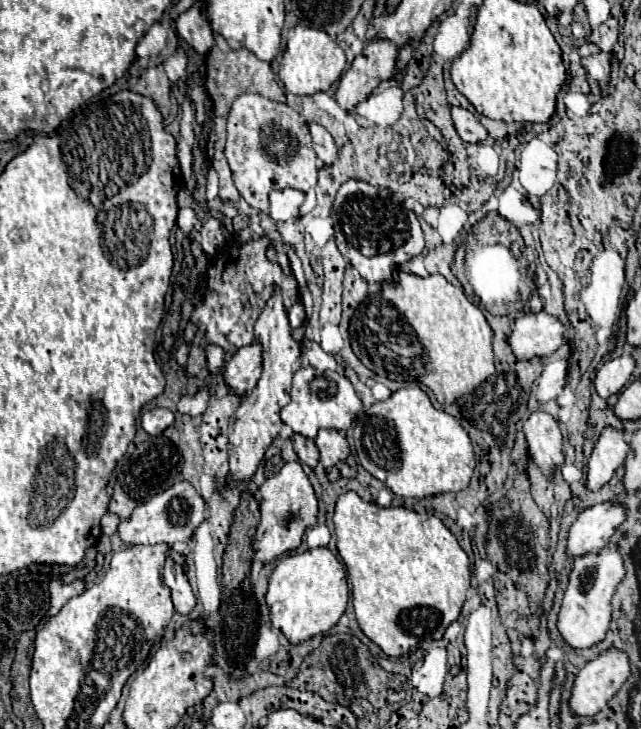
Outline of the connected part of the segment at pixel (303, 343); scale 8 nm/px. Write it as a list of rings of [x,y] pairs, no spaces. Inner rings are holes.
[[[300,340],[300,352],[306,364],[310,364],[316,370],[336,370],[336,360],[332,354],[326,354],[320,344],[316,344],[314,340]]]

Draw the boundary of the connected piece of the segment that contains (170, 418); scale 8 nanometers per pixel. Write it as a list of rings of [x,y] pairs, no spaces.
[[[154,408],[154,410],[144,412],[140,422],[142,422],[142,428],[148,434],[156,436],[156,434],[162,434],[168,426],[174,424],[174,414],[168,408]]]

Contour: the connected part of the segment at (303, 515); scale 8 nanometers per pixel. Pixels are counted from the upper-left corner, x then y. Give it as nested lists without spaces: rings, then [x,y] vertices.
[[[286,462],[278,474],[268,478],[260,486],[260,494],[262,494],[260,524],[256,526],[256,532],[252,536],[252,550],[254,550],[254,560],[268,564],[270,560],[276,560],[278,556],[292,552],[300,546],[304,530],[316,524],[318,500],[314,496],[310,480],[306,478],[298,462]]]

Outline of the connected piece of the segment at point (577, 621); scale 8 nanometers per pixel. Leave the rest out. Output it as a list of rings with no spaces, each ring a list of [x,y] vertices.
[[[606,546],[600,554],[586,554],[582,558],[574,558],[574,568],[570,574],[570,584],[566,588],[562,608],[558,614],[558,632],[564,642],[574,650],[586,650],[604,640],[610,624],[610,600],[624,576],[624,566],[620,554]]]

